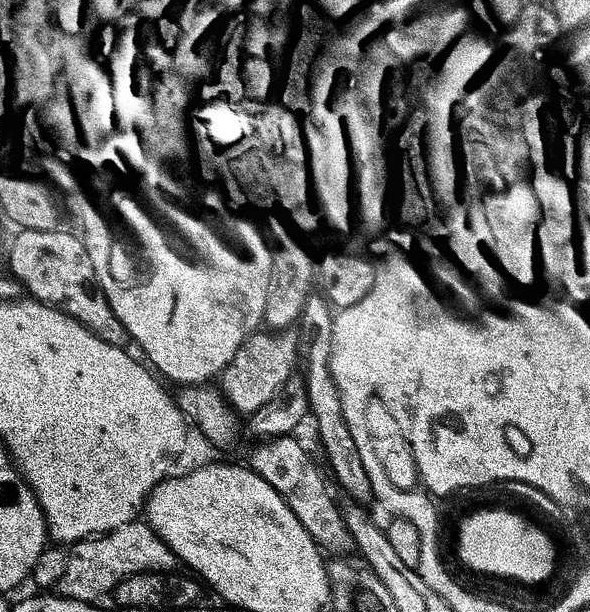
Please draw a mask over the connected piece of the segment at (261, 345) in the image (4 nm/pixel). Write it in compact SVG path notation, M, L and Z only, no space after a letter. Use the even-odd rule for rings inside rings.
M293 330L275 331L273 333L255 333L250 336L242 348L232 357L232 361L227 365L225 371L220 376L220 390L226 396L231 407L239 416L249 417L264 409L268 401L272 401L282 392L284 385L288 385L290 379L295 378L297 369L300 367L300 339Z

